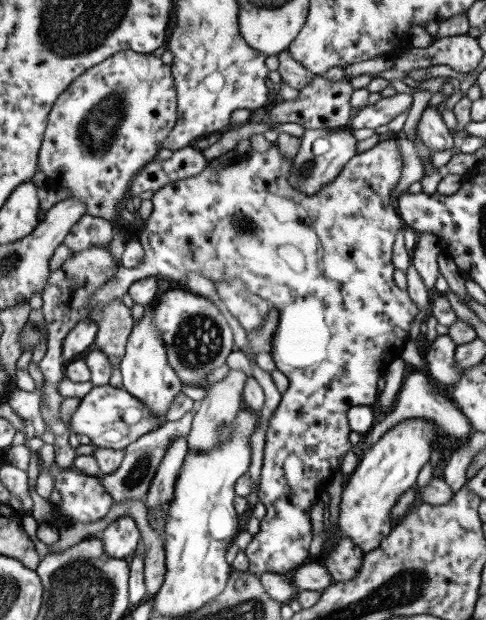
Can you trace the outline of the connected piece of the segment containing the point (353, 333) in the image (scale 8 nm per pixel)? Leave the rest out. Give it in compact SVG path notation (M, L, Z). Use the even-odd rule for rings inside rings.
M392 136L390 139L378 141L365 152L355 154L345 163L339 175L331 183L322 185L320 191L315 195L305 195L288 186L286 177L292 164L292 159L283 161L276 144L276 142L271 143L270 148L265 153L251 150L249 156L239 155L235 162L224 168L211 170L206 165L197 175L165 183L163 187L155 191L150 197L152 203L151 213L147 220L144 221L145 226L138 233L137 241L142 245L144 251L143 259L131 269L121 268L118 265L113 277L91 294L91 297L88 299L87 309L87 312L91 312L98 307L104 306L108 301L121 298L134 281L144 277L163 277L168 281L184 283L187 271L197 271L203 277L213 281L213 283L228 282L233 278L239 278L245 284L249 293L258 295L261 299L268 301L273 308L277 309L277 327L273 332L272 341L269 343L269 351L276 369L281 371L288 379L288 387L280 395L280 402L268 419L267 432L265 433L262 465L257 485L257 498L265 508L265 516L259 522L259 531L252 535L251 541L243 550L245 557L248 559L249 567L247 572L253 575L253 577L261 577L261 573L265 573L265 571L287 576L288 573L295 571L298 566L308 561L307 548L312 537L309 510L311 510L311 506L313 506L313 502L319 497L319 494L326 491L327 484L331 481L331 475L337 472L337 468L340 468L341 459L348 451L354 450L351 443L349 443L349 439L347 439L350 427L345 413L347 413L350 407L355 407L356 405L371 406L377 402L377 385L375 382L379 379L379 376L383 375L389 361L397 358L401 353L403 344L408 340L409 325L411 325L415 315L419 312L408 293L399 289L392 278L394 267L391 264L391 247L393 247L397 231L404 228L389 195L389 191L399 181L399 176L401 175L401 159L399 152L395 148L395 137Z

